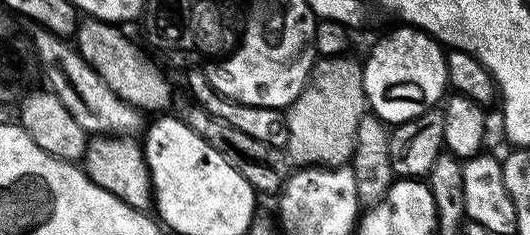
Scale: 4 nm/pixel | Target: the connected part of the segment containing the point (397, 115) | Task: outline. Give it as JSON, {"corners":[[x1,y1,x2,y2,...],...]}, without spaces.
{"corners":[[400,25,397,31,384,35,372,47,364,64,364,92,368,98,371,114,389,125,399,125,433,110,445,98,448,86,448,56,445,48,426,31,411,25]]}

